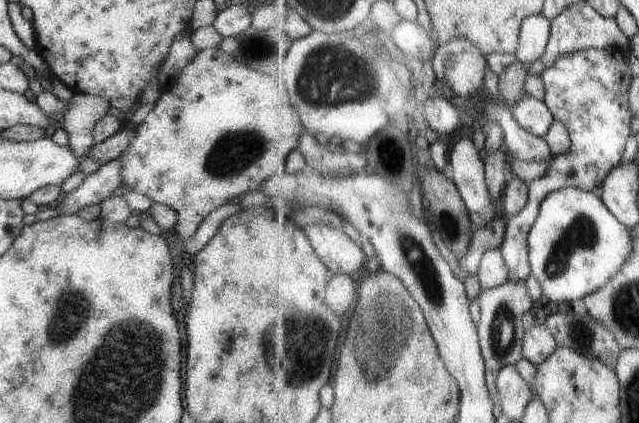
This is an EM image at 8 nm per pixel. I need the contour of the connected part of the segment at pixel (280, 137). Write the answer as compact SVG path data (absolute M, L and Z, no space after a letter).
M218 47L196 51L191 58L191 62L187 62L185 66L179 70L177 78L175 78L173 82L169 82L162 90L155 105L149 110L143 122L137 124L135 134L131 136L127 148L123 148L123 152L115 158L115 160L121 162L121 166L119 166L119 176L122 179L122 188L130 189L147 196L152 204L160 203L175 210L176 224L174 225L174 229L177 235L179 235L183 241L191 238L197 231L199 222L201 222L207 214L215 210L215 208L228 202L238 200L245 192L248 192L248 190L258 189L259 184L261 184L265 178L271 176L271 174L287 173L289 154L299 149L300 140L307 131L303 122L301 122L300 113L297 111L297 108L291 104L291 94L285 82L285 78L283 78L283 82L277 82L276 77L271 77L269 74L247 68L244 64L235 61L230 55L223 54Z

